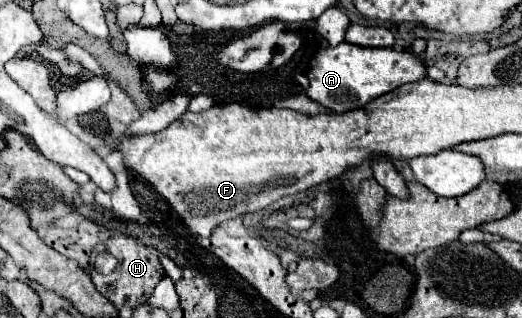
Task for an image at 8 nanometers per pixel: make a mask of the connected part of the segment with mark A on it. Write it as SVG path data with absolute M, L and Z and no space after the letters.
M339 43L337 47L325 47L317 51L317 55L309 63L307 77L309 77L309 87L305 93L309 99L321 103L323 107L335 113L345 113L351 109L359 109L405 83L423 79L425 65L411 51Z

